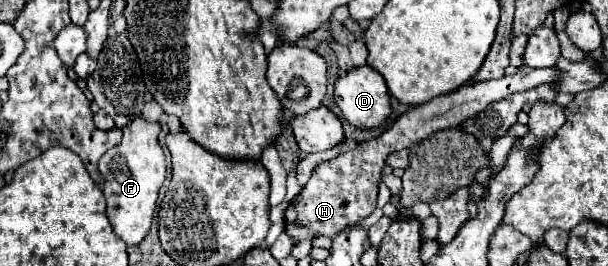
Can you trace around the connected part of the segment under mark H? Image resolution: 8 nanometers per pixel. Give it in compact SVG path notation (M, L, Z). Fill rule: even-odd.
M521 65L519 71L511 77L463 85L451 95L443 95L443 97L433 99L431 103L423 103L419 107L409 109L407 113L399 115L397 121L383 135L379 135L371 141L357 143L357 147L353 151L347 151L347 153L343 153L343 155L339 155L331 161L319 163L313 169L309 183L303 187L303 191L297 195L297 199L293 199L293 203L285 211L285 223L287 223L285 231L291 235L291 239L295 243L299 243L303 239L315 239L319 235L335 237L347 225L355 225L375 211L375 207L377 207L377 183L381 179L381 169L383 169L385 157L389 153L411 147L409 143L417 143L417 141L425 139L427 135L431 135L439 129L459 125L465 119L469 119L469 117L481 113L483 109L487 109L491 103L497 103L497 101L501 101L501 99L505 99L513 93L523 93L523 91L529 91L537 85L543 85L543 83L555 83L555 79L559 79L557 67L535 69L535 67L523 67Z

